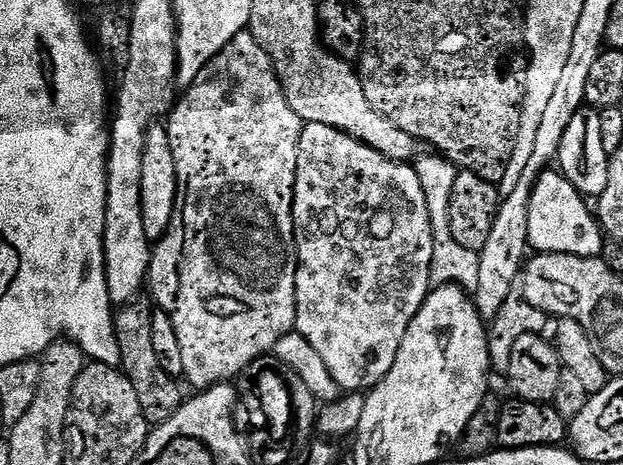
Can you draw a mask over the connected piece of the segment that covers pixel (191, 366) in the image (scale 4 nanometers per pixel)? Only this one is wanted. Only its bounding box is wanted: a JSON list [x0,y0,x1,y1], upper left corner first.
[147,29,302,389]

